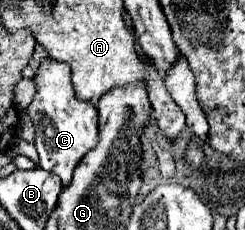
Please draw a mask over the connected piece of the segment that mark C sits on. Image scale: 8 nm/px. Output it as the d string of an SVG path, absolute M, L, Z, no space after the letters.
M43 60L41 66L37 68L35 76L35 96L33 102L21 110L21 118L31 118L35 126L35 146L39 152L39 166L43 170L49 170L57 174L67 186L71 182L71 174L83 154L91 150L97 144L97 110L93 102L79 102L73 92L73 82L71 82L71 68L65 62L57 60Z

